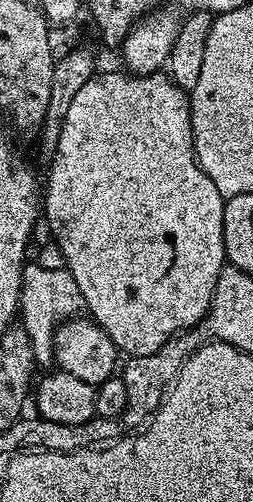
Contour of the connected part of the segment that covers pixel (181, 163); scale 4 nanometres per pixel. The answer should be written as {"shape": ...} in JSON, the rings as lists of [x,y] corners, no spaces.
{"shape":[[[102,72],[93,75],[69,103],[60,131],[60,140],[56,145],[55,156],[48,165],[46,180],[44,176],[44,220],[50,223],[53,243],[60,246],[64,254],[67,270],[76,278],[80,286],[82,303],[89,319],[102,328],[104,334],[115,344],[117,351],[127,356],[147,356],[156,354],[164,342],[173,336],[187,331],[206,318],[210,303],[214,301],[214,291],[218,285],[218,276],[227,263],[224,250],[224,206],[226,200],[216,190],[212,178],[204,174],[198,164],[192,142],[192,122],[190,121],[190,97],[173,83],[169,75],[151,74],[139,76],[122,72]]]}

